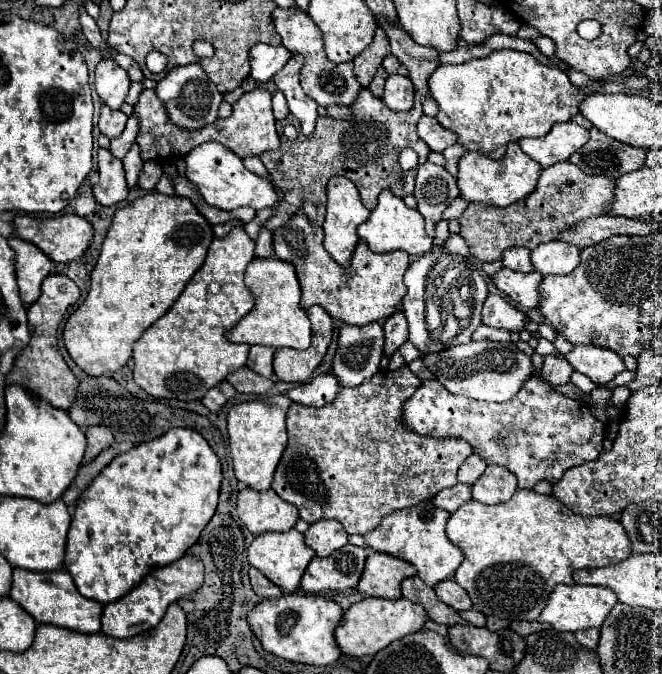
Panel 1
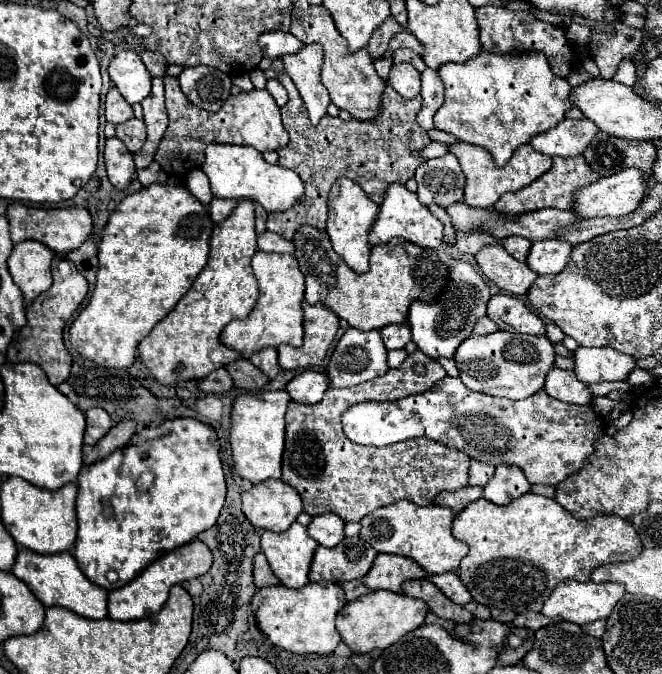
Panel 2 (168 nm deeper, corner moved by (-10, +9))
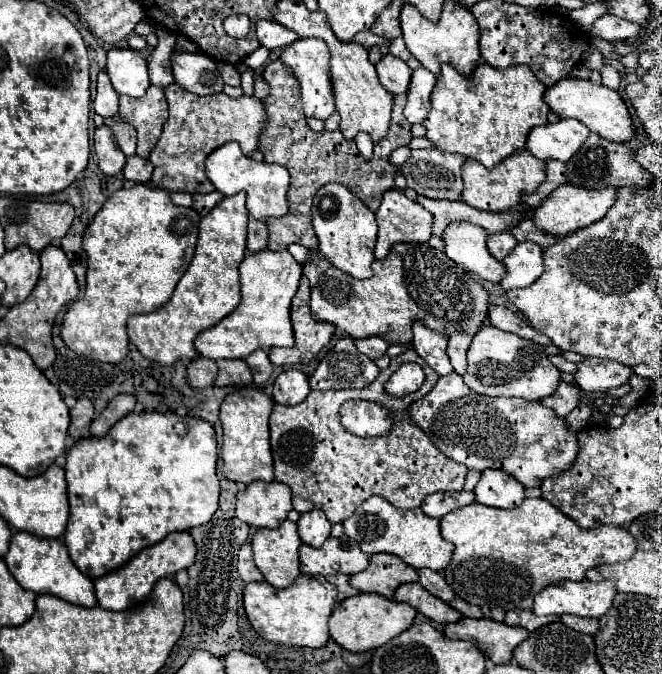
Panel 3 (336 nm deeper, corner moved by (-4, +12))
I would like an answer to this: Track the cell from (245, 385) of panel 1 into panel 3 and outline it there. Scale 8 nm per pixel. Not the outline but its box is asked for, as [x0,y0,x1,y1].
[216,360,252,386]

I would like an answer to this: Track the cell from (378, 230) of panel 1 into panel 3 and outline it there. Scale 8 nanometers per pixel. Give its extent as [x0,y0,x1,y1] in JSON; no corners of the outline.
[374,188,434,260]

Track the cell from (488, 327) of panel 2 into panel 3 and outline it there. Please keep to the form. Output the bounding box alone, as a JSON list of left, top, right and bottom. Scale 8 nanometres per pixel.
[446,330,474,374]

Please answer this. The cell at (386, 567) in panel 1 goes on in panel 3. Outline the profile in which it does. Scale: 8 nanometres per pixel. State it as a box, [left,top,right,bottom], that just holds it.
[350,554,418,598]

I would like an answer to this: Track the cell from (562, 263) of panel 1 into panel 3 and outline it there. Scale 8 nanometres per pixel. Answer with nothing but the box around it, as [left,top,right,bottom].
[500,242,544,290]

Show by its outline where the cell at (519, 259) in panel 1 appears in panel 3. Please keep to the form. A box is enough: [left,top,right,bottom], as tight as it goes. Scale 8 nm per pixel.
[488,232,518,260]

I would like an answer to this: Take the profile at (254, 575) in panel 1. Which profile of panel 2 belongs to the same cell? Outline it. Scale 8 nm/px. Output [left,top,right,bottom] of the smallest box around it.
[254,553,278,587]

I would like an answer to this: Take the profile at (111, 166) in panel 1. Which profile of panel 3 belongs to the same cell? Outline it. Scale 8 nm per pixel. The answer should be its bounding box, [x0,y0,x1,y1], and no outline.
[94,126,126,176]

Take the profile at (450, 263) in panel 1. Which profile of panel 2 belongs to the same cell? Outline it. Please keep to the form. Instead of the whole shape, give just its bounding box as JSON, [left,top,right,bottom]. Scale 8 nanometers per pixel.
[408,259,490,359]

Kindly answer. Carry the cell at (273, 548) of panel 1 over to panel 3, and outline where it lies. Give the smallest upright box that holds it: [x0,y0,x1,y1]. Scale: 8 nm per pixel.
[252,520,302,588]

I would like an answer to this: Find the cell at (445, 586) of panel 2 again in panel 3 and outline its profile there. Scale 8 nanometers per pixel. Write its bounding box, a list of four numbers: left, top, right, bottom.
[418,568,454,602]

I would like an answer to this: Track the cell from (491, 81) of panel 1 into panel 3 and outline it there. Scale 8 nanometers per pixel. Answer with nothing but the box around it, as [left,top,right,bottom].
[422,64,550,168]

